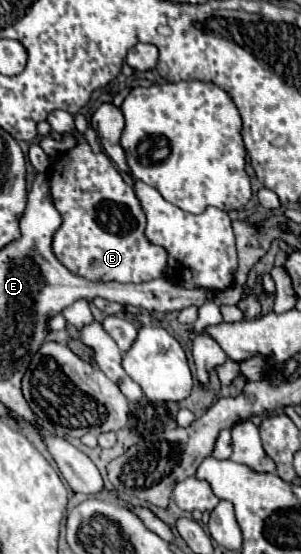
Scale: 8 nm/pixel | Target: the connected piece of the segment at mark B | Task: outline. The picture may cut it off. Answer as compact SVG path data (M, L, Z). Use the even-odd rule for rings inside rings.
M56 111L48 115L48 123L52 125L54 131L66 133L72 131L78 137L78 145L74 149L68 149L64 155L60 155L54 165L48 169L50 177L50 187L52 187L52 199L56 209L62 215L62 225L54 235L54 255L58 261L74 275L80 275L90 281L118 281L118 283L144 283L152 281L158 277L166 277L166 267L168 267L168 253L160 245L152 245L144 233L146 229L146 215L142 211L140 199L136 197L132 185L128 185L114 163L104 155L98 153L94 155L86 139L76 133L74 129L74 117L68 115L66 111Z

